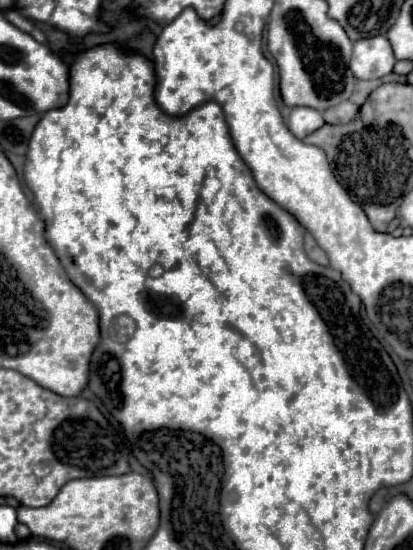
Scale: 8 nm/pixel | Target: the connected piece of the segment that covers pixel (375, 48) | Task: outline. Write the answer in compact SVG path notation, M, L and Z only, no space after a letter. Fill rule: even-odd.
M377 35L353 45L349 69L357 79L381 79L393 71L395 61L389 39L385 35Z

